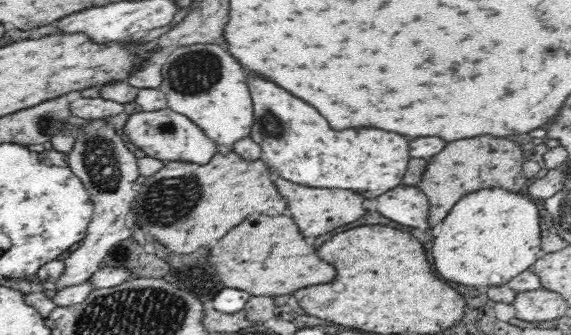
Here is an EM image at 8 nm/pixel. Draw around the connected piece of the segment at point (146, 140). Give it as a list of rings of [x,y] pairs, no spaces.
[[[169,107],[158,111],[141,111],[129,115],[120,133],[128,137],[128,144],[133,149],[140,149],[148,157],[154,157],[163,162],[182,161],[204,165],[214,154],[221,151],[192,120],[172,111]]]

